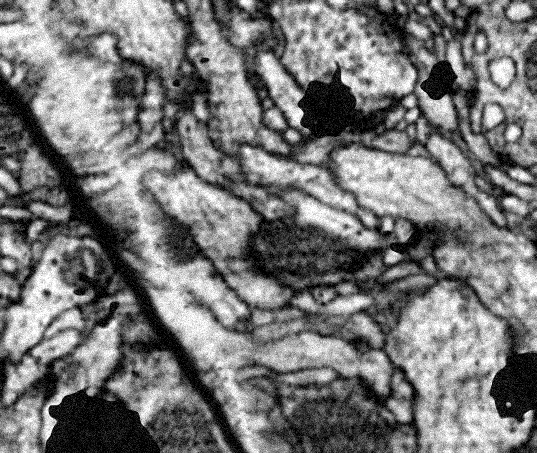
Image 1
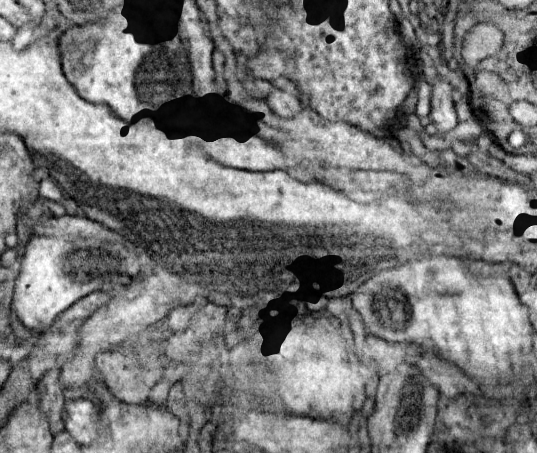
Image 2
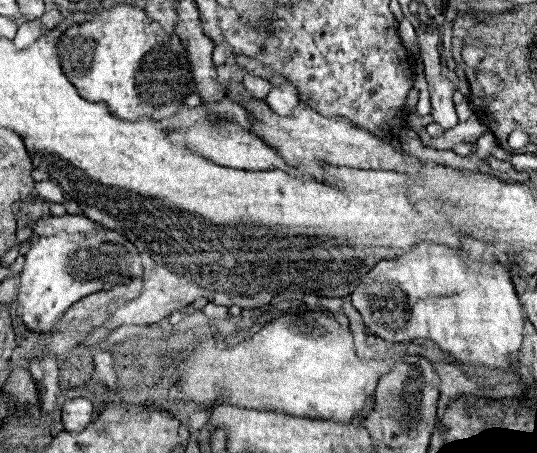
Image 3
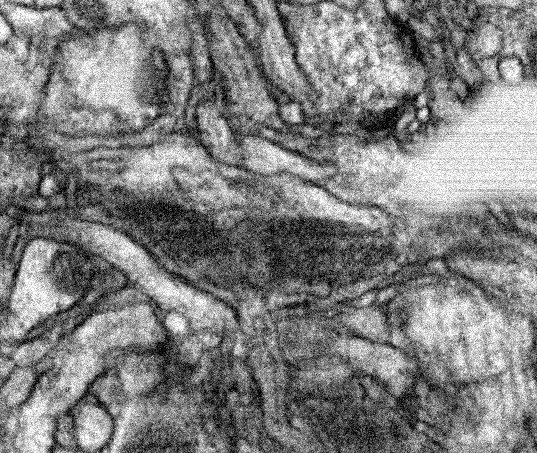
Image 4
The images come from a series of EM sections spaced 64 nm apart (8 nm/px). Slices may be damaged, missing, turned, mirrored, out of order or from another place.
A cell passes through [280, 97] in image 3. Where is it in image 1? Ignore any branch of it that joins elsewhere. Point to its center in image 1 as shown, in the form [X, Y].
[273, 118]

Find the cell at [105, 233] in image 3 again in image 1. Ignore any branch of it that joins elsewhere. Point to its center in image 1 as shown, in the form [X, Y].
[73, 274]

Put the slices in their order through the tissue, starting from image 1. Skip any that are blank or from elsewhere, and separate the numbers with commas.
1, 4, 2, 3

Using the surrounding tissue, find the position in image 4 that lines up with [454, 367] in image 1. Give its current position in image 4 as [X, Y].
[467, 367]

